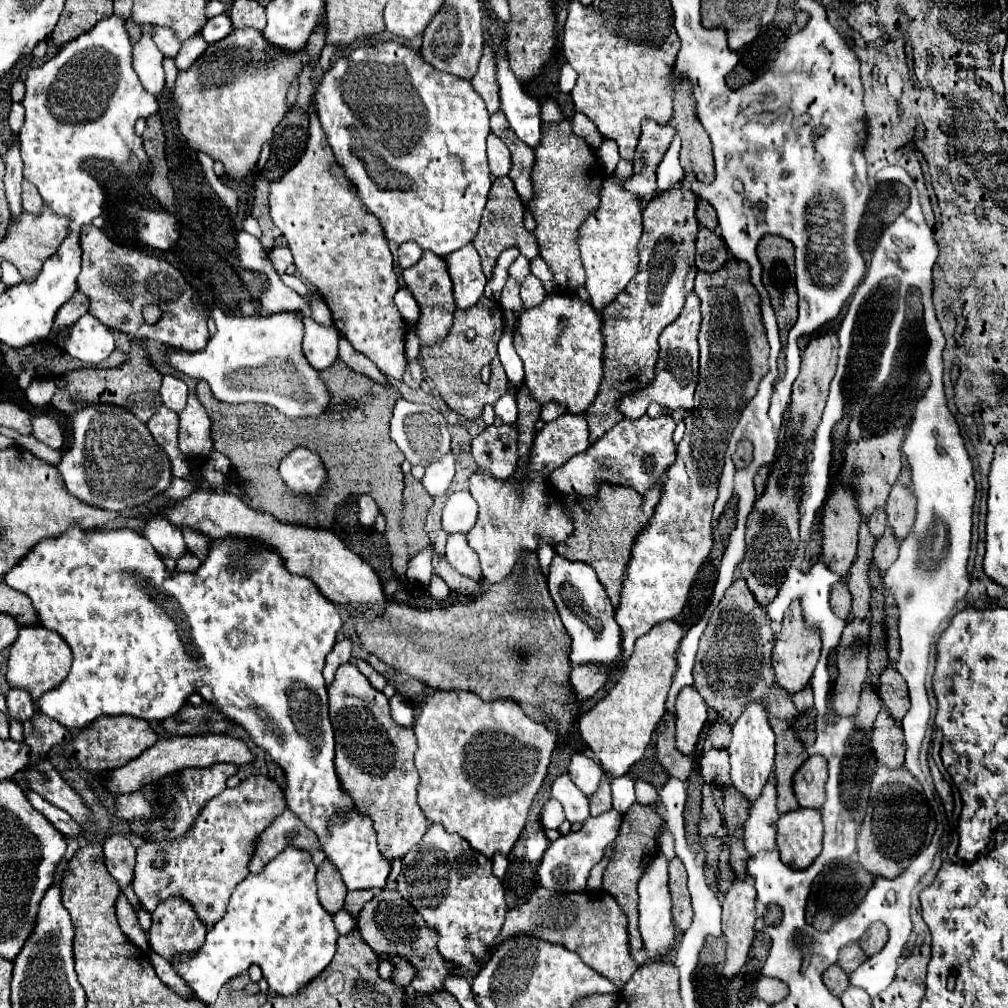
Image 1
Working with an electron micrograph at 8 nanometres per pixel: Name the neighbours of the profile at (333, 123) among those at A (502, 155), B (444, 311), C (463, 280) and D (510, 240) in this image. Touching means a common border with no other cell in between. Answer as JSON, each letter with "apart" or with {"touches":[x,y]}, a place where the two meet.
{"A":{"touches":[486,153]},"B":{"touches":[435,253]},"C":{"touches":[458,248]},"D":{"touches":[483,212]}}

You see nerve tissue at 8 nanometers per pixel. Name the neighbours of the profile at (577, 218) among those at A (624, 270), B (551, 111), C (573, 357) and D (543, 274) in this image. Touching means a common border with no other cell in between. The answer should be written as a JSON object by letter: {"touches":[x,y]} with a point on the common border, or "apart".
{"A":{"touches":[579,247]},"B":{"touches":[554,121]},"C":{"touches":[565,294]},"D":{"touches":[549,270]}}

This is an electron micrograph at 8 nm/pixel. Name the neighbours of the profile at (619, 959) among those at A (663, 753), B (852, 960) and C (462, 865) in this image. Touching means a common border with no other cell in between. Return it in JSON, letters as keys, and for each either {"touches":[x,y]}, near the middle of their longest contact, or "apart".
{"A":"apart","B":"apart","C":{"touches":[501,927]}}

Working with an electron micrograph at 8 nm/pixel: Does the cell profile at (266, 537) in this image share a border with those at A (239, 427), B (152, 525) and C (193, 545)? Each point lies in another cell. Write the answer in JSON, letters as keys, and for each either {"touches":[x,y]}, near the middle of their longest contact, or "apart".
{"A":{"touches":[280,520]},"B":{"touches":[169,520]},"C":{"touches":[196,530]}}

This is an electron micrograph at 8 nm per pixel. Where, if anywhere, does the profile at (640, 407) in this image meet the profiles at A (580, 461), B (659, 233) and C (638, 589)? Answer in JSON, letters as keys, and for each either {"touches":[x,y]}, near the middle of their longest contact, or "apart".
{"A":{"touches":[636,418]},"B":{"touches":[657,357]},"C":{"touches":[701,317]}}

